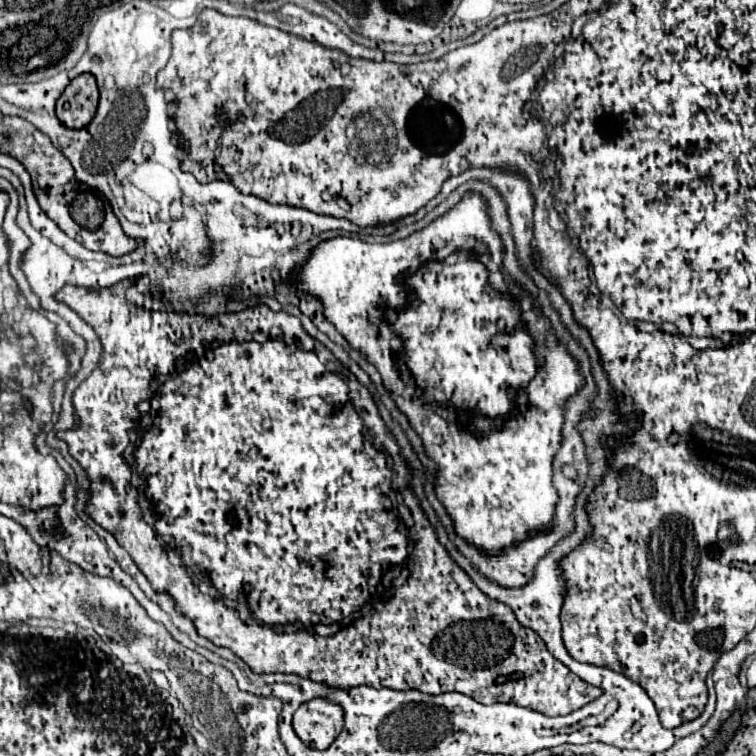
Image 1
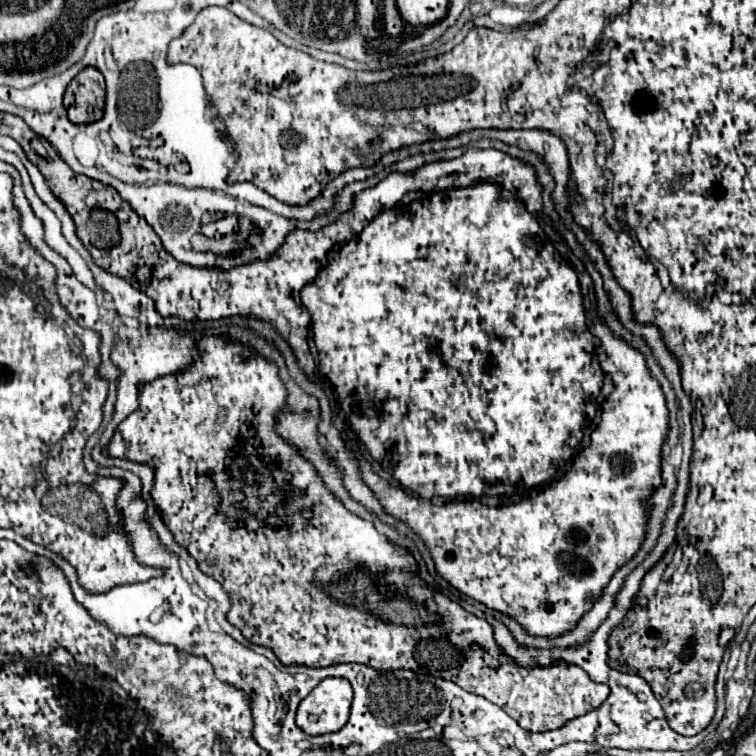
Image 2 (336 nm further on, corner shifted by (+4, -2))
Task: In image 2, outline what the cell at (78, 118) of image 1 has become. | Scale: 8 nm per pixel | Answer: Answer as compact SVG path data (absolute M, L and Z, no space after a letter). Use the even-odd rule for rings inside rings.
M84 68L66 88L64 108L74 124L90 124L104 112L104 76L96 68Z

